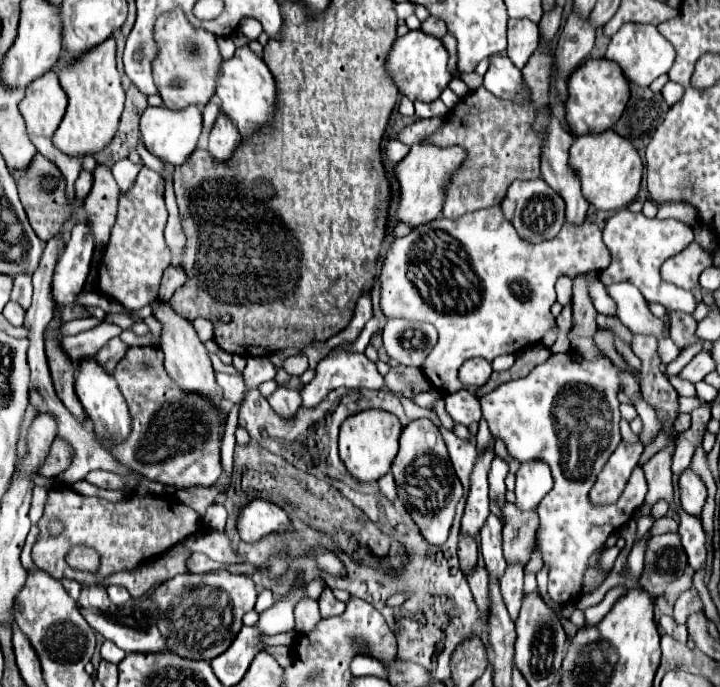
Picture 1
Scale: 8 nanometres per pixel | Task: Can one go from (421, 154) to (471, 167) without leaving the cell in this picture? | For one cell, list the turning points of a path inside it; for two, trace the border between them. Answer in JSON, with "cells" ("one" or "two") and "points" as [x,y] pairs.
{"cells":"two","points":[[422,142],[439,147],[459,146],[466,151],[466,159],[449,179],[444,196],[442,216]]}

